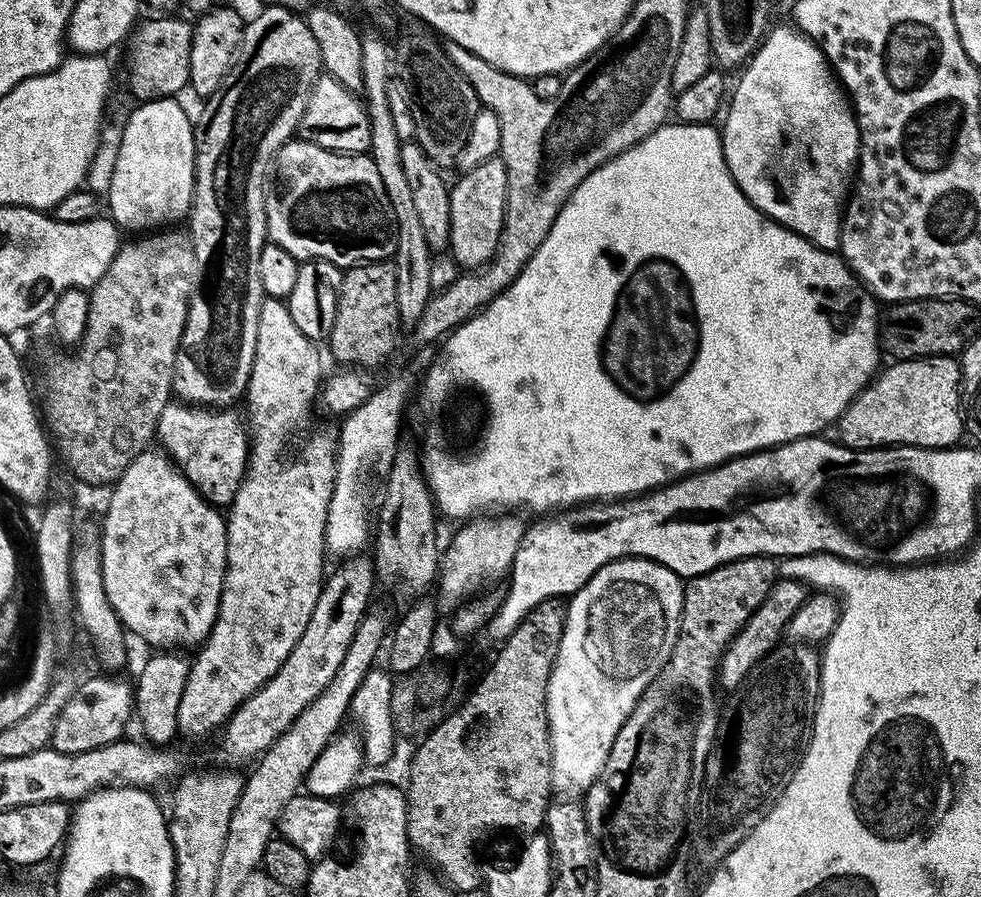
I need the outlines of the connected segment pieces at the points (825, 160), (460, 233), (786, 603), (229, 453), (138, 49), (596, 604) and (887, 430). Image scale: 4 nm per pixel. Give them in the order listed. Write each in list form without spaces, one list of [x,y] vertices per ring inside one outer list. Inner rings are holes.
[[[792,26],[787,27],[773,27],[739,73],[741,76],[736,84],[736,93],[733,96],[731,93],[723,117],[724,161],[734,182],[756,209],[776,224],[806,238],[814,246],[836,252],[840,247],[840,221],[860,159],[860,127],[856,124],[851,103],[824,53],[803,32]]]
[[[494,155],[459,178],[461,180],[457,184],[453,183],[450,188],[448,248],[453,258],[461,264],[461,269],[475,270],[491,262],[497,246],[500,245],[508,193],[506,166],[499,155]]]
[[[787,578],[777,579],[766,594],[766,598],[750,614],[748,621],[740,627],[736,637],[724,647],[718,665],[718,684],[721,689],[735,690],[742,682],[742,678],[746,678],[749,670],[767,652],[771,652],[773,648],[777,647],[778,641],[787,633],[790,618],[794,618],[798,606],[805,604],[809,595],[809,589],[802,581]]]
[[[169,402],[162,410],[156,423],[155,439],[160,439],[159,447],[171,456],[173,464],[183,472],[184,477],[199,492],[203,500],[213,506],[228,506],[236,493],[244,471],[248,469],[248,449],[250,436],[245,421],[234,410],[217,410],[215,407],[193,406],[183,402]]]
[[[160,18],[158,20],[144,20],[133,27],[127,41],[128,53],[124,56],[124,80],[128,83],[128,92],[136,102],[154,99],[179,97],[183,88],[189,87],[190,74],[190,42],[192,41],[192,24],[189,21]]]
[[[616,560],[598,569],[584,585],[573,592],[566,604],[564,633],[546,690],[548,733],[552,747],[552,787],[560,794],[587,793],[600,776],[602,766],[614,746],[622,722],[634,710],[638,698],[662,670],[674,650],[680,632],[684,601],[681,577],[653,560]]]
[[[931,356],[921,360],[898,360],[889,363],[889,368],[877,371],[867,386],[850,402],[850,406],[840,415],[838,429],[840,428],[839,443],[846,448],[857,450],[871,450],[874,448],[890,448],[893,446],[903,446],[905,448],[951,448],[961,443],[960,435],[964,432],[964,416],[960,413],[960,400],[962,393],[960,390],[960,362],[956,356]]]

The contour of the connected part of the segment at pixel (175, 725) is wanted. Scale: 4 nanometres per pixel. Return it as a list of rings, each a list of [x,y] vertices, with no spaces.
[[[156,650],[151,654],[153,656],[141,666],[140,673],[134,679],[134,720],[140,723],[139,735],[147,743],[166,746],[180,732],[178,706],[182,702],[182,690],[186,690],[190,660],[189,657],[180,656],[184,654],[176,650]]]

